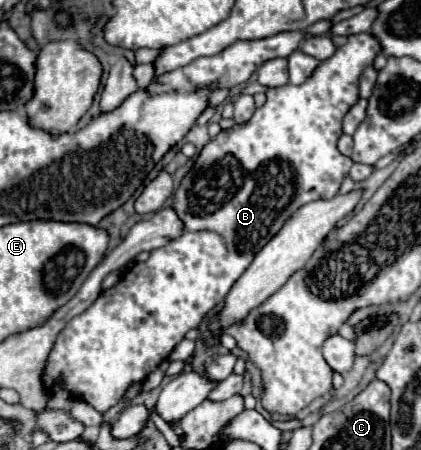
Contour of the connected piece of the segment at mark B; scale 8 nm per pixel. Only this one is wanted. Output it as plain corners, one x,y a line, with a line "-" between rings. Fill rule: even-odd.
372,33
350,35
346,45
322,61
302,85
268,89
266,103
256,109
248,123
222,131
200,151
192,171
174,193
174,209
184,221
184,231
190,233
152,251
148,261
134,265
118,285
102,291
88,311
62,329
42,375
46,389
62,383
72,395
82,397
96,411
106,413
130,383
144,381
184,339
186,331
198,327
212,307
228,295
234,281
252,263
254,255
280,231
290,213
310,201
332,199
338,193
342,177
354,163
336,149
336,141
342,135
342,117
358,101
358,77
364,67
372,65
376,53
380,53
380,43
372,39

